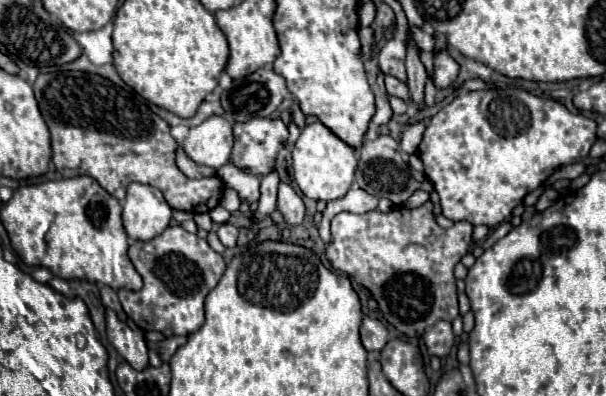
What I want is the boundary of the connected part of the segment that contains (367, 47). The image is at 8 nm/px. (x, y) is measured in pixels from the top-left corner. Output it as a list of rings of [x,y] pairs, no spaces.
[[[359,29],[358,35],[360,35],[360,41],[362,41],[362,51],[364,51],[364,57],[366,61],[372,57],[372,29]]]

